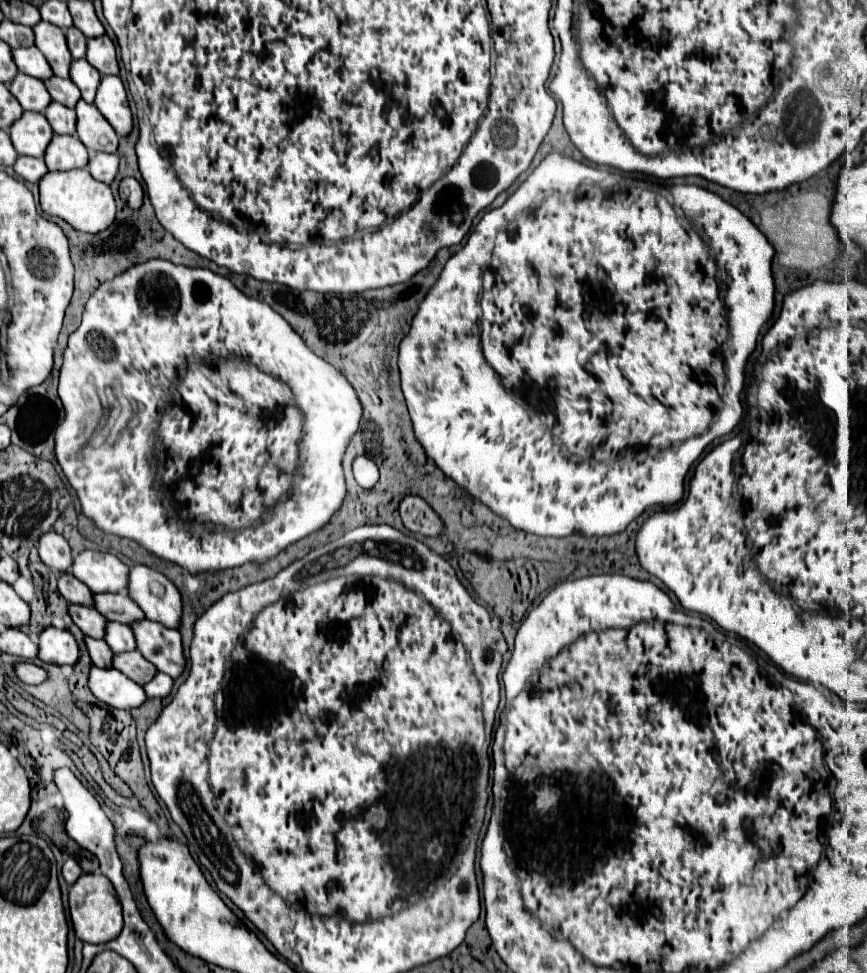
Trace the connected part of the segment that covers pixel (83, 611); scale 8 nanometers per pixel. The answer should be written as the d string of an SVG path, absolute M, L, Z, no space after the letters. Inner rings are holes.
M70 604L70 616L78 624L78 628L90 636L90 638L104 638L106 634L106 624L104 616L96 608L80 608L78 604Z

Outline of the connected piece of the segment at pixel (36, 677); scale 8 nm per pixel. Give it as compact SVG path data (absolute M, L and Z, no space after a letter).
M30 662L16 664L16 674L24 684L42 684L44 680L48 680L48 672L36 664L30 664Z

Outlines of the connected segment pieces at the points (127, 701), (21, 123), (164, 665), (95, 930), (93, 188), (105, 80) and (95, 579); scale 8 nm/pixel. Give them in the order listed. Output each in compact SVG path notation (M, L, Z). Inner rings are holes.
M92 666L88 684L92 688L92 694L98 700L102 700L114 708L132 710L132 708L142 706L148 700L142 686L128 680L128 676L124 676L120 670L114 670L114 668L102 670L102 668Z
M24 112L16 124L10 128L10 138L14 148L24 156L42 158L54 132L44 114L38 112Z
M140 620L140 624L132 624L138 650L156 664L156 668L172 678L178 678L184 672L186 658L182 636L178 630L164 628L152 620Z
M82 874L76 884L70 886L70 918L76 936L88 944L104 944L122 932L122 906L116 890L104 874Z
M68 170L68 172L50 172L40 182L40 206L46 214L58 216L68 222L72 228L98 234L108 230L116 220L116 202L112 188L90 176L88 170Z
M102 76L94 104L112 124L118 136L128 136L132 132L132 112L124 84L118 76Z
M84 550L74 558L72 574L80 582L84 582L94 594L128 592L130 566L126 566L114 554Z

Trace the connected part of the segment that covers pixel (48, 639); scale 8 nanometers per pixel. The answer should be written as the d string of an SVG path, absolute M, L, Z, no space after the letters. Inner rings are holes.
M54 626L46 628L40 634L38 646L40 646L38 658L44 662L52 662L58 666L74 666L80 658L78 642L68 630L58 630Z

